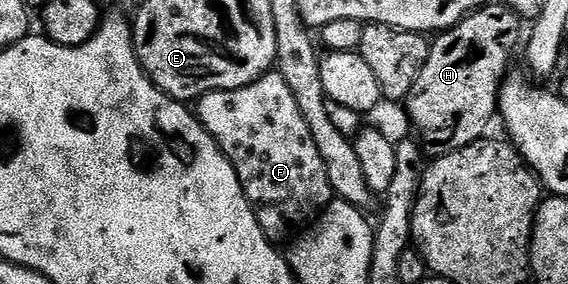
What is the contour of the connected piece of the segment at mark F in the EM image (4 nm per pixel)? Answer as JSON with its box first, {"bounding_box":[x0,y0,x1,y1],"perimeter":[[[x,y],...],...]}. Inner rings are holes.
{"bounding_box":[198,72,333,243],"perimeter":[[[269,72],[249,86],[204,94],[198,99],[199,106],[198,117],[205,132],[230,160],[269,242],[287,243],[333,202],[330,176],[326,176],[318,144],[314,144],[306,120],[302,120],[294,92],[280,74]]]}

